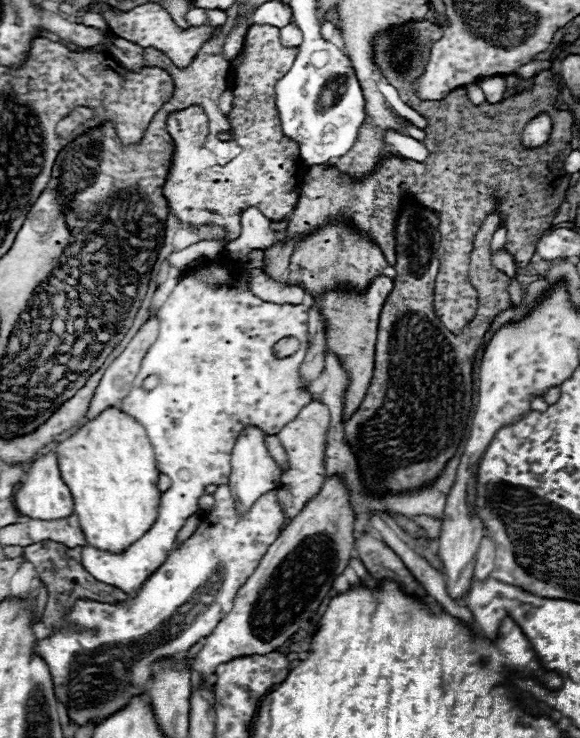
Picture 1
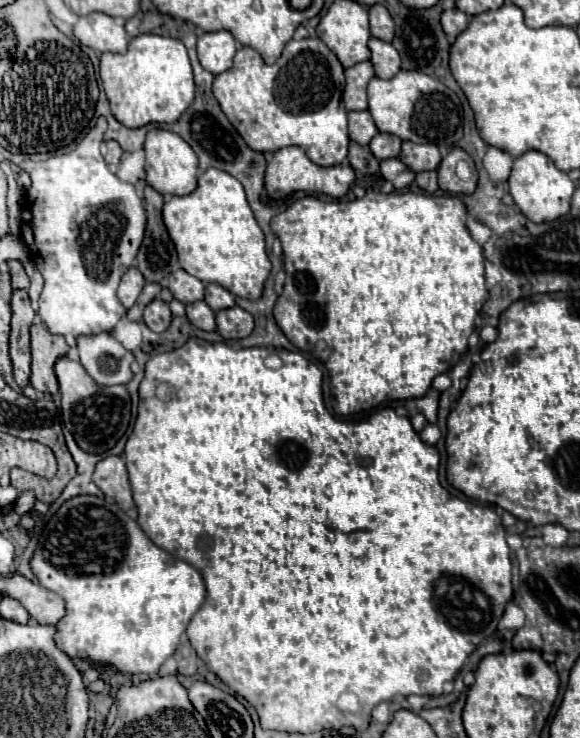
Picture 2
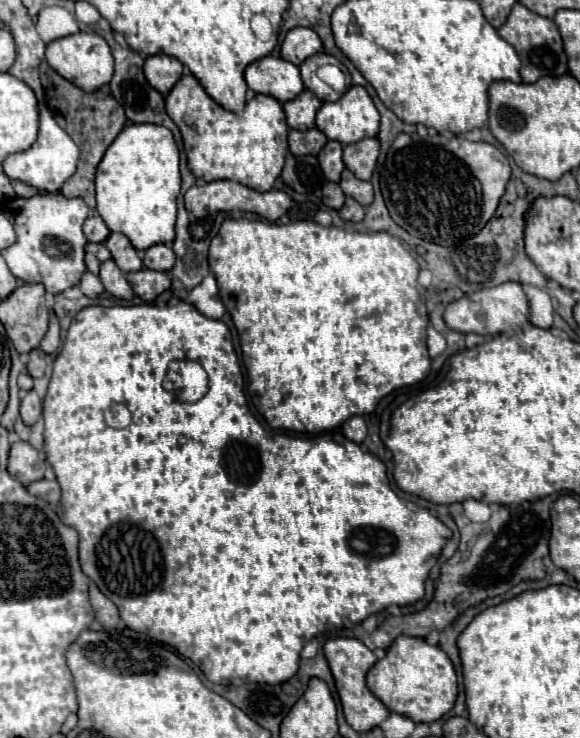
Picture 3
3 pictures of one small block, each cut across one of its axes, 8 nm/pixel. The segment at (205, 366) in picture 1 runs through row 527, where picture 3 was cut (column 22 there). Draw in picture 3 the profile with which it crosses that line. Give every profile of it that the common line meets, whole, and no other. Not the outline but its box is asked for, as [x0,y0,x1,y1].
[4,106,78,192]

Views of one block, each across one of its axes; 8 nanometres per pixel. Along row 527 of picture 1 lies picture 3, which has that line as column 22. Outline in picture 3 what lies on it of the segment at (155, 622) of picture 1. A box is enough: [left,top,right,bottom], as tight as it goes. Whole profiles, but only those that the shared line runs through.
[2,192,90,296]

